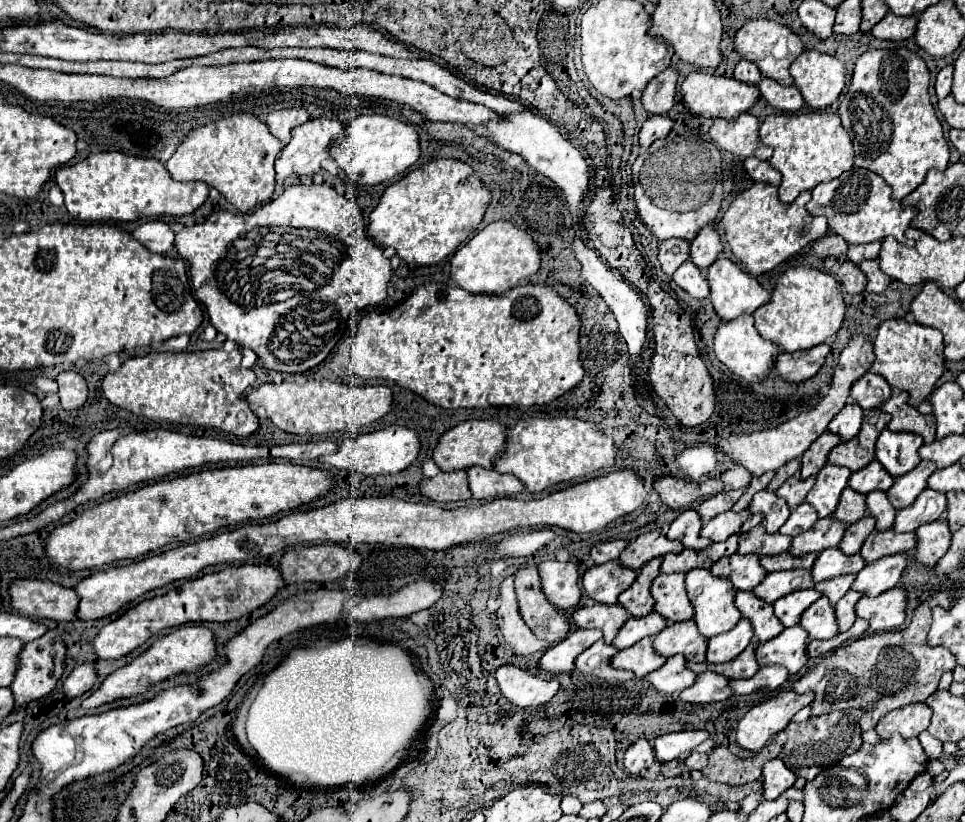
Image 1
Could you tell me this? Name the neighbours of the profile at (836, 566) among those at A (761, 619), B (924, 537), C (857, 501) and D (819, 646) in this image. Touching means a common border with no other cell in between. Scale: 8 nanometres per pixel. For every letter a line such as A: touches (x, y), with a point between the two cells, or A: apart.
A: apart
B: apart
C: apart
D: apart

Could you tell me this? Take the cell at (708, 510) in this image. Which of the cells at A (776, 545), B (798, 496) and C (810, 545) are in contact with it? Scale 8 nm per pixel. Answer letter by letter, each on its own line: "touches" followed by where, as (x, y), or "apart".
A: apart
B: apart
C: apart

